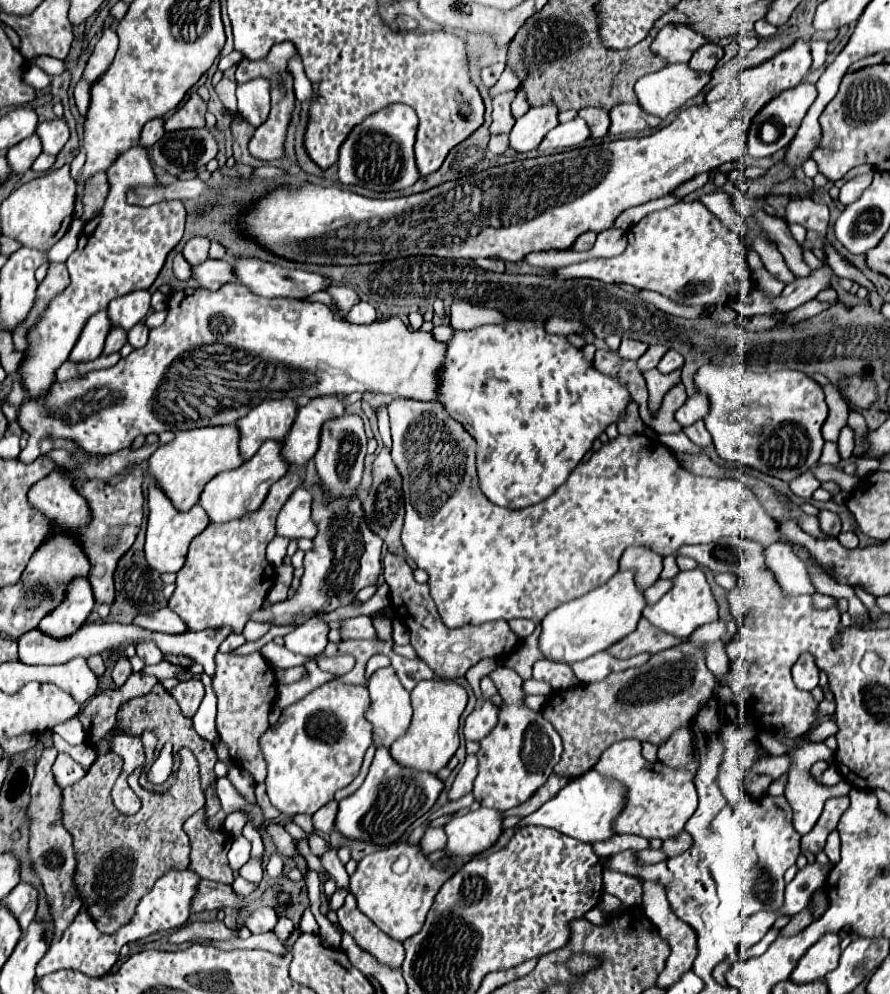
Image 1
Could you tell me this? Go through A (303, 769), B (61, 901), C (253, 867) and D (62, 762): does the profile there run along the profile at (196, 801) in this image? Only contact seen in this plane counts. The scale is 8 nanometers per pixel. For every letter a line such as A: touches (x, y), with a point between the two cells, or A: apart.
A: apart
B: touches (74, 849)
C: apart
D: touches (76, 781)

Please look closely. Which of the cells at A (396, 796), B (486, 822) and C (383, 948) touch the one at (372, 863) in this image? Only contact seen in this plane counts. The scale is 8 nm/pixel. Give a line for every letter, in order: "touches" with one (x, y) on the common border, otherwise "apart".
A: touches (389, 844)
B: touches (464, 855)
C: touches (372, 921)

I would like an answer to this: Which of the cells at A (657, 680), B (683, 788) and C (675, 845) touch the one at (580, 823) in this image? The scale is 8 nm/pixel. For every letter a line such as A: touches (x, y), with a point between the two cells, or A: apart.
A: touches (582, 773)
B: touches (626, 797)
C: apart

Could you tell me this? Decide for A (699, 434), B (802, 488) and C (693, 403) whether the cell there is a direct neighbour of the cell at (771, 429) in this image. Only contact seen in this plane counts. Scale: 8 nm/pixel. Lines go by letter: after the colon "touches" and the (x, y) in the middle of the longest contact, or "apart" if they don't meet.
A: touches (708, 431)
B: touches (800, 474)
C: touches (708, 402)

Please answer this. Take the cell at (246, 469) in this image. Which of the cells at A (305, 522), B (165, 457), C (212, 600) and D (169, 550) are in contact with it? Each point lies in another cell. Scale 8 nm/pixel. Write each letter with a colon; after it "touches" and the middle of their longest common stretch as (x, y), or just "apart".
A: apart
B: touches (217, 474)
C: touches (252, 511)
D: touches (205, 511)

